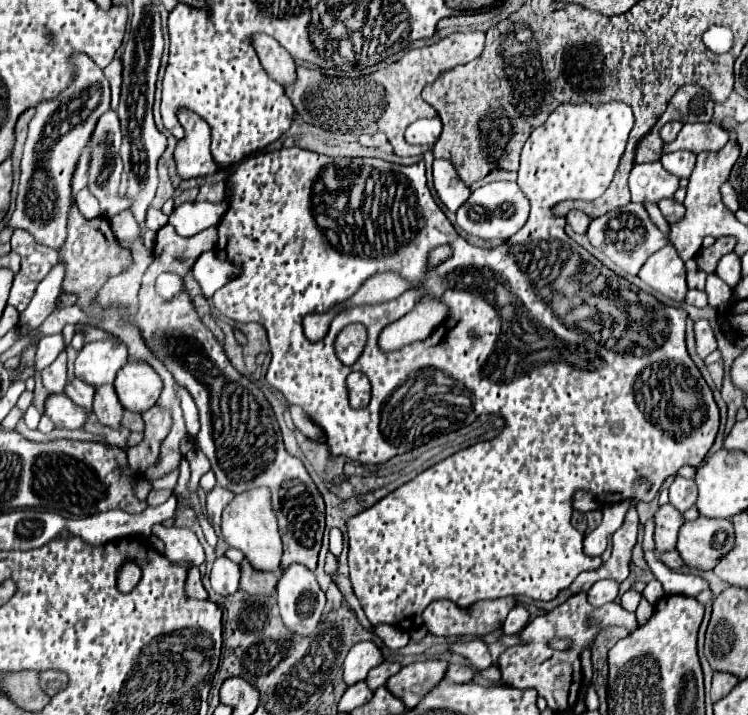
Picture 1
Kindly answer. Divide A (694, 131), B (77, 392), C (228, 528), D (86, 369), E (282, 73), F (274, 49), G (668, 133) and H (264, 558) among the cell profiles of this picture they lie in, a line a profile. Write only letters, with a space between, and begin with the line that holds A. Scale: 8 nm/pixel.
A
B
C H
D
E F
G

